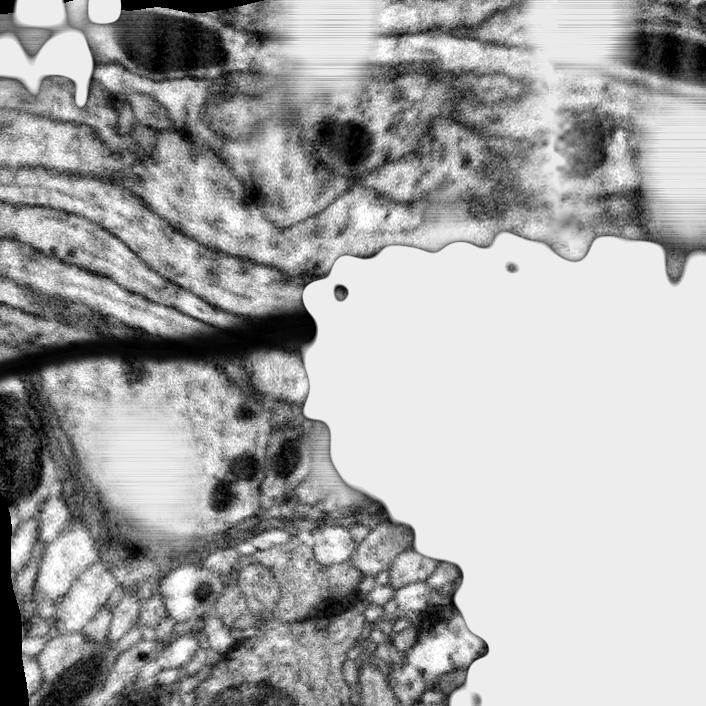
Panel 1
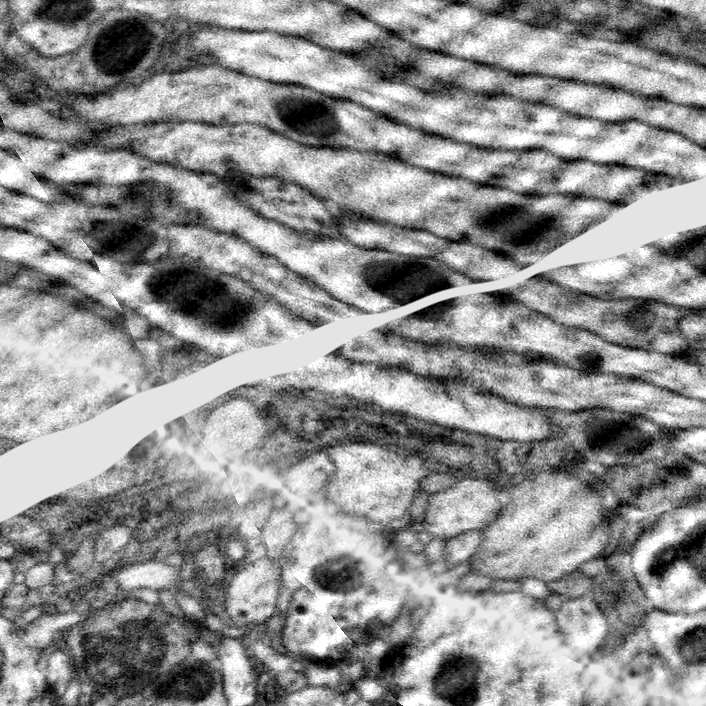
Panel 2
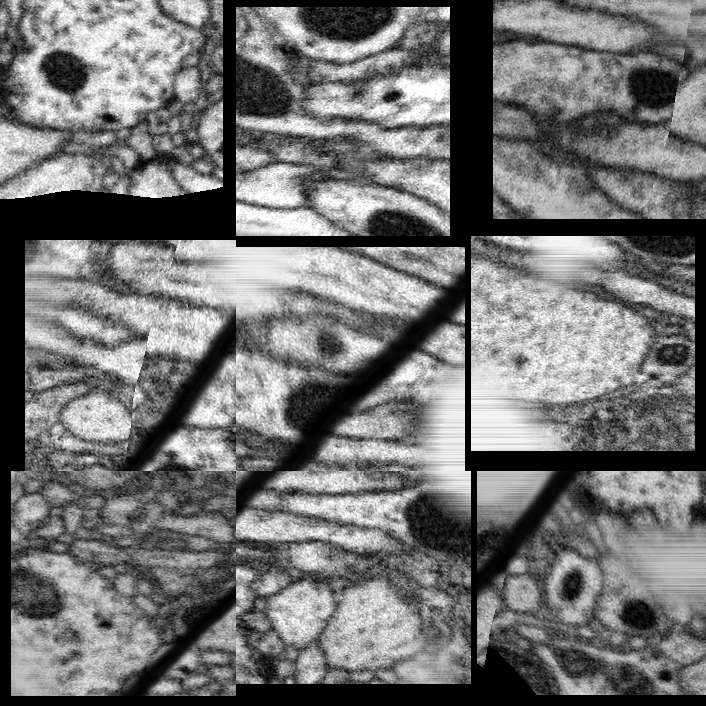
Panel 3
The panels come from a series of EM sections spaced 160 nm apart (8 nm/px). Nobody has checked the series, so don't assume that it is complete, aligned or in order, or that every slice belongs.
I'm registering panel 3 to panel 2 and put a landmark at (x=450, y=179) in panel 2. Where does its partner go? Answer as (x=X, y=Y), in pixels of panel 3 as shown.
(x=281, y=370)

